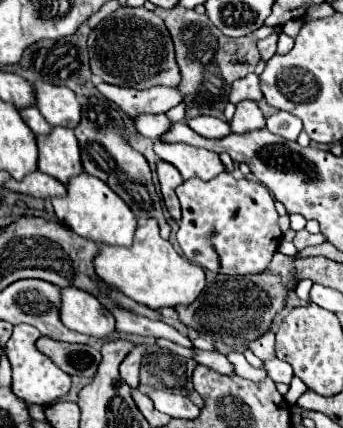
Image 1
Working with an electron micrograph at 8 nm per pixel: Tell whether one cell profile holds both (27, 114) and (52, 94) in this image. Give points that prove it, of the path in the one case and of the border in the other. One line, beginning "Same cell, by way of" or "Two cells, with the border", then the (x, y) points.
Two cells, with the border (36, 106), (40, 110), (40, 113), (44, 116), (44, 119), (46, 119), (46, 121), (48, 121), (48, 123), (50, 123), (50, 125), (53, 128)

